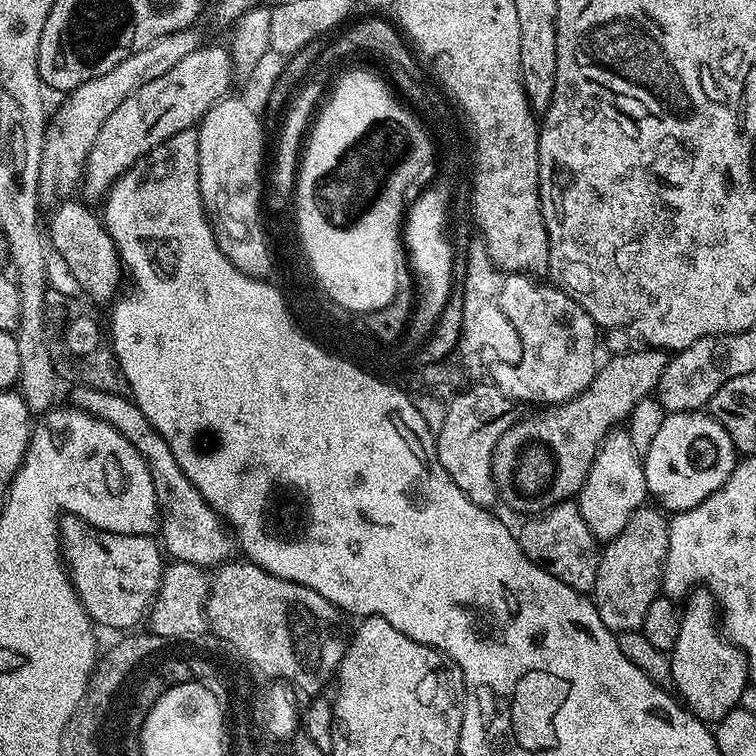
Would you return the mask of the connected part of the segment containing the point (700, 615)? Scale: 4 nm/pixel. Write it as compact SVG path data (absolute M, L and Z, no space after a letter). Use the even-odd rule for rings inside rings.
M704 588L690 592L683 601L678 642L674 642L670 659L672 682L679 699L683 701L689 712L693 712L697 718L705 722L715 722L721 720L726 714L730 714L730 710L734 710L739 705L742 692L750 685L746 658L739 648L729 642L728 637L718 627L716 599Z

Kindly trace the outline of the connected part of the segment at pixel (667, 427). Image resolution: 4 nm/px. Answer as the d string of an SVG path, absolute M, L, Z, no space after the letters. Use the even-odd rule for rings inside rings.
M703 411L674 412L665 415L658 435L642 459L649 497L661 509L675 514L706 502L714 490L721 488L737 466L738 453L730 434L714 417Z

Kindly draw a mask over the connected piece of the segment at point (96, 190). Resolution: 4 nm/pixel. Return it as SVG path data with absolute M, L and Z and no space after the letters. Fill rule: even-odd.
M205 43L203 46L195 48L178 66L173 66L169 72L162 74L162 78L154 78L154 82L146 82L106 122L102 122L102 130L98 130L98 138L94 138L94 146L90 146L88 161L84 164L84 175L82 177L82 192L90 199L99 201L107 196L108 191L115 184L123 172L129 172L137 162L146 154L153 152L158 145L174 138L174 134L182 134L182 130L187 128L195 129L205 114L213 108L219 100L225 99L229 95L228 87L232 84L234 77L234 65L229 49L227 47L219 48L216 44Z

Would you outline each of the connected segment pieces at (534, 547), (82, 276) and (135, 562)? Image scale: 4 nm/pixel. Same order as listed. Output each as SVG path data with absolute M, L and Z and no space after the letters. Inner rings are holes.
M575 499L563 500L562 503L554 505L549 512L542 512L539 516L533 516L523 522L525 524L518 528L518 539L526 558L530 558L530 562L534 562L542 570L554 574L554 578L558 578L558 582L566 582L566 586L579 592L591 593L594 582L598 578L598 562L602 548L590 534L590 528L586 526L586 518L582 518L579 503Z
M65 198L53 208L56 209L53 210L48 224L46 220L46 240L51 251L61 256L66 266L70 266L70 274L74 274L80 292L89 301L97 305L104 303L107 305L115 301L121 291L120 279L125 279L126 272L121 265L118 250L108 234L108 229L104 227L103 219L79 204L76 198Z
M71 514L61 515L58 531L62 541L62 559L72 580L74 590L92 623L104 628L132 628L147 617L156 593L164 582L166 556L161 545L152 536L138 534L114 534Z

